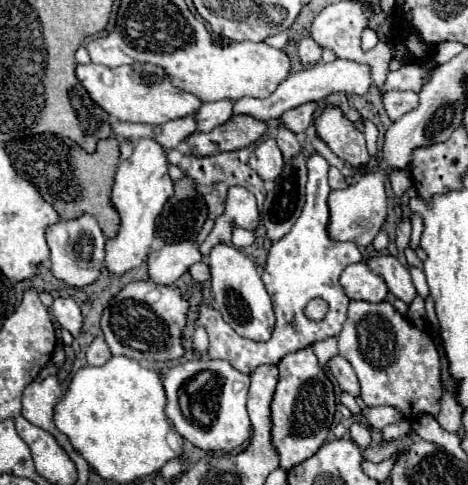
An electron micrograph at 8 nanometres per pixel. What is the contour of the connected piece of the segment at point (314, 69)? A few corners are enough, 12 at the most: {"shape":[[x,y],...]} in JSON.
{"shape":[[336,59],[288,75],[234,113],[270,121],[332,93],[366,95],[370,67]]}

